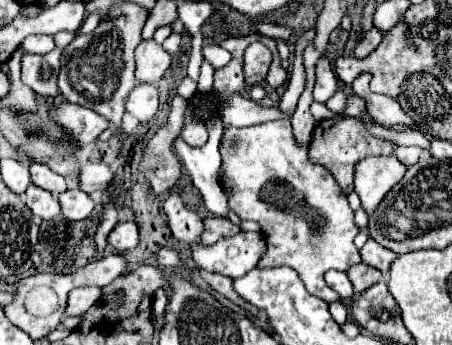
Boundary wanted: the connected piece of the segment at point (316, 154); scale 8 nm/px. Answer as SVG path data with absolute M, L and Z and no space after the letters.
M336 115L332 119L320 121L314 127L308 157L312 163L326 167L332 173L332 177L336 179L336 183L340 185L340 189L344 191L344 195L350 195L354 191L352 177L354 177L356 163L370 157L370 155L394 155L394 149L396 149L396 143L382 139L382 137L374 137L358 117Z

